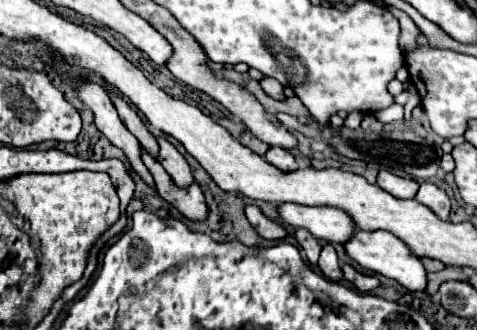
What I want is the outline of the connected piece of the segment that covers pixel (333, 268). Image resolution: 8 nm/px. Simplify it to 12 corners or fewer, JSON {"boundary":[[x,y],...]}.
{"boundary":[[325,244],[319,258],[323,276],[343,280],[335,248]]}

